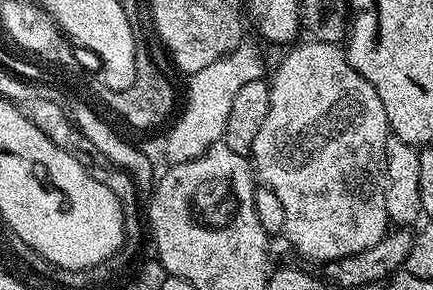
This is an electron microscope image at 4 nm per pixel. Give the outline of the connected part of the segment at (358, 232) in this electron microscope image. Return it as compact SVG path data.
M306 41L292 45L288 49L292 50L280 60L275 75L269 78L271 87L269 113L261 124L261 132L257 132L257 140L253 140L249 161L255 171L256 179L262 185L269 187L281 199L281 204L285 208L285 228L283 229L285 238L295 245L297 253L304 254L305 257L312 258L320 264L326 264L373 248L373 244L380 242L389 232L389 219L385 212L385 180L383 179L383 153L387 147L389 127L385 116L385 104L381 104L381 96L377 96L377 88L373 88L373 84L369 84L369 80L365 80L365 76L361 76L361 72L357 72L353 64L349 64L344 47L333 42Z

